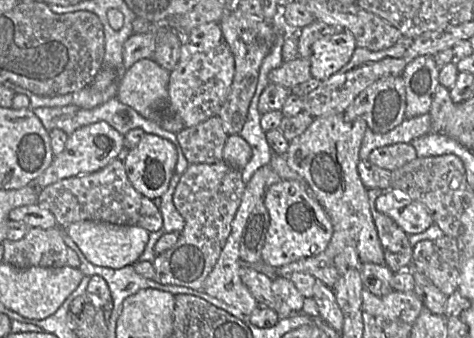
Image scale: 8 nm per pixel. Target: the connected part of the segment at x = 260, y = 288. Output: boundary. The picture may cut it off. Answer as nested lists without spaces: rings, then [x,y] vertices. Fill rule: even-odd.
[[[242,265],[240,278],[256,299],[259,306],[265,306],[275,310],[280,318],[292,316],[294,313],[300,313],[292,312],[282,299],[273,292],[273,278],[268,275],[255,270],[249,265]]]

